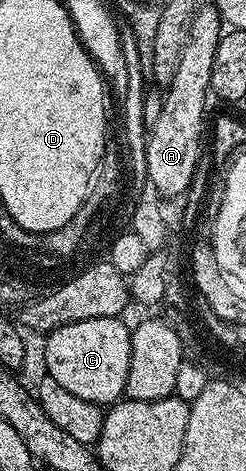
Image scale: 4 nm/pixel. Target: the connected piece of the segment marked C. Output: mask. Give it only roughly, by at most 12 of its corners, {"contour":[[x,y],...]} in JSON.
{"contour":[[120,317],[48,331],[44,373],[102,408],[125,393]]}

